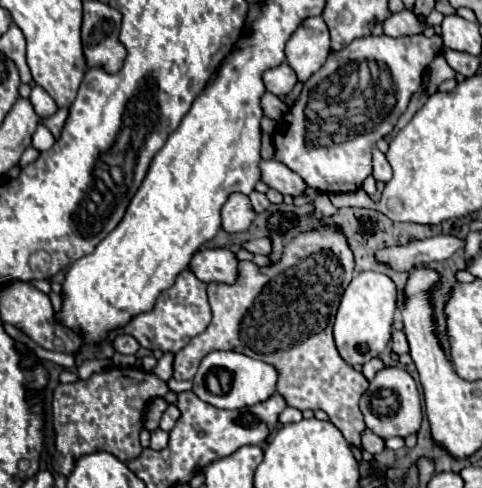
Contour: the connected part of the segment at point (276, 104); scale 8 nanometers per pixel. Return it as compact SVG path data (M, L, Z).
M265 92L261 96L261 110L263 110L263 116L267 118L273 118L273 120L281 120L283 114L287 112L287 106L271 92Z

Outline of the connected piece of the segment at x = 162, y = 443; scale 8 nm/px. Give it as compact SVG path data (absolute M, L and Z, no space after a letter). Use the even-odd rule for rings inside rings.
M157 428L157 430L151 432L151 448L153 448L153 450L161 450L161 448L165 448L167 442L169 442L169 434L163 432L161 428Z

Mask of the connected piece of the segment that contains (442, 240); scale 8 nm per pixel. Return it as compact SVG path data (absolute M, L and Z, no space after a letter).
M439 234L425 240L415 240L407 246L379 250L377 258L395 270L411 270L419 262L447 260L453 252L461 248L465 248L465 240L451 234Z

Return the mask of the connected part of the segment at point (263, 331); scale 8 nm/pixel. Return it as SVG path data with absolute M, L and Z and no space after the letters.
M323 224L319 228L295 234L283 250L279 262L269 266L257 266L255 262L239 262L237 264L237 280L233 284L209 284L209 304L213 312L213 320L207 330L195 336L183 350L175 354L173 378L175 380L193 380L201 360L207 352L213 350L233 350L241 352L249 358L263 360L271 364L277 374L277 392L285 398L285 402L293 408L305 410L325 410L329 420L343 432L345 440L361 450L361 434L365 430L363 414L359 410L359 398L367 390L369 382L357 370L353 370L337 352L333 342L333 322L337 314L337 306L341 302L341 294L349 286L355 270L355 258L341 230L333 224Z

